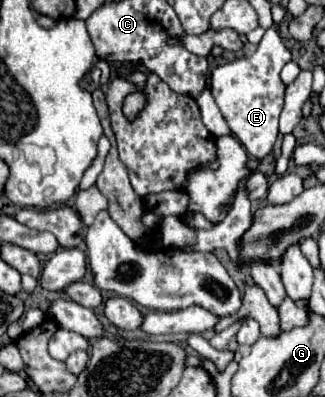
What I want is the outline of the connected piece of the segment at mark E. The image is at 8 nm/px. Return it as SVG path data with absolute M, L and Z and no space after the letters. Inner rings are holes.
M270 28L265 31L258 49L244 61L232 61L212 71L210 91L222 111L232 133L242 141L248 155L256 159L268 156L278 138L278 117L284 107L284 83L280 79L282 67L290 61L290 51L284 47L279 34ZM272 139L272 141L268 141Z

